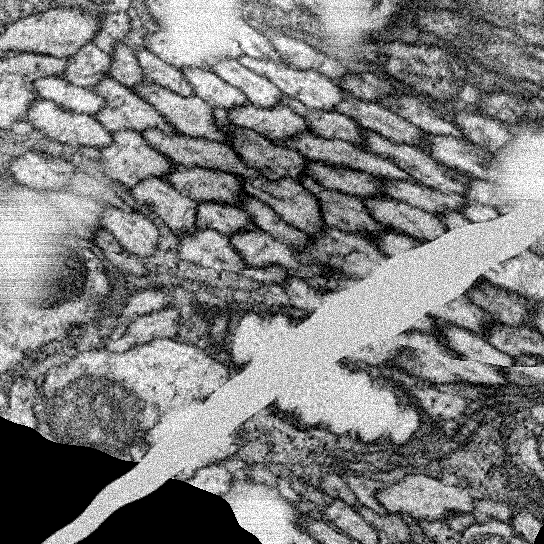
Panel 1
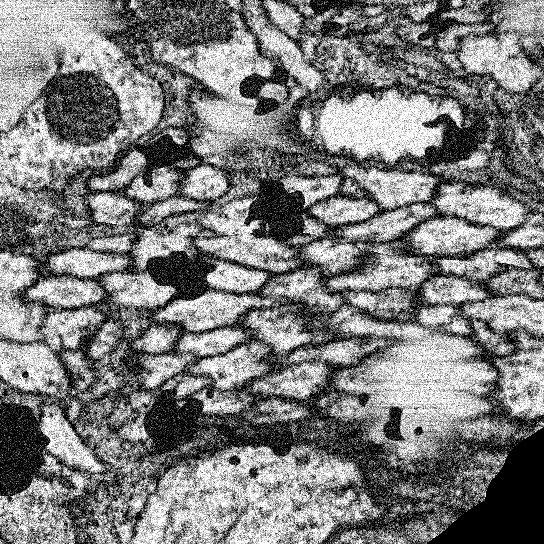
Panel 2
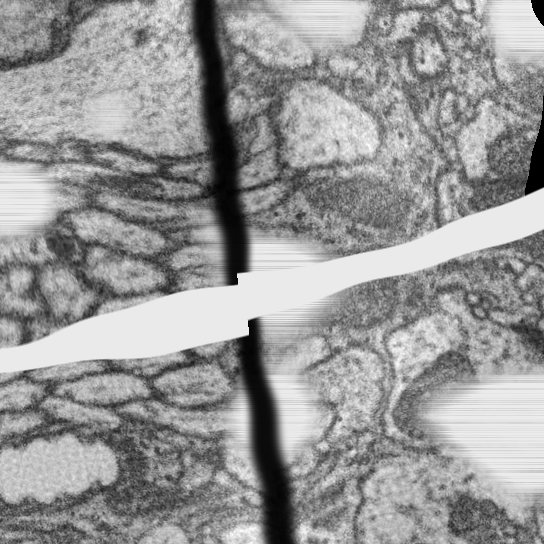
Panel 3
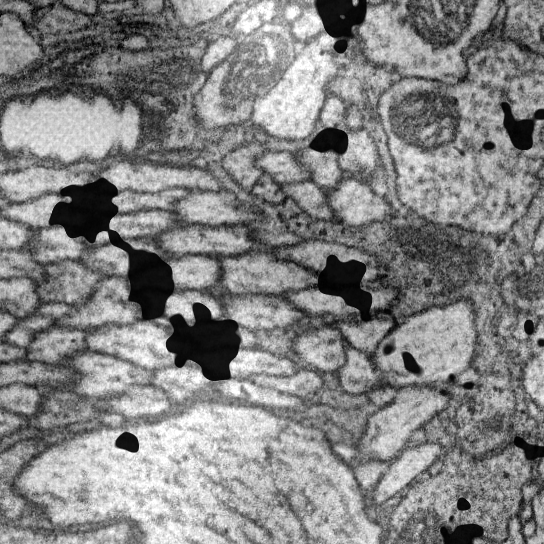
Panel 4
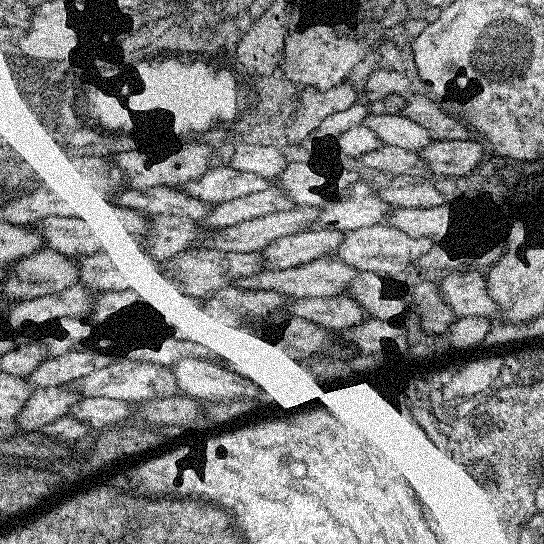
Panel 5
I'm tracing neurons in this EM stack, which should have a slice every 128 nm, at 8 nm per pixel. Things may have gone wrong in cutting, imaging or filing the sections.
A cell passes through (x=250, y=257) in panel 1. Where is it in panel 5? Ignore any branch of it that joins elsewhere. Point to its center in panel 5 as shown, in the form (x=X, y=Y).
(x=219, y=186)

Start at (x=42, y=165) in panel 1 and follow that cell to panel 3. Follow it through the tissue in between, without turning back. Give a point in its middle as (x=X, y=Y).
(x=298, y=357)

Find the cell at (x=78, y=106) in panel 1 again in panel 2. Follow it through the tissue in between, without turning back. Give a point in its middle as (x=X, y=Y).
(x=64, y=292)

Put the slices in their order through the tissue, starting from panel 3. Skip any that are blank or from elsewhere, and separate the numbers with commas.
3, 4, 5, 2, 1

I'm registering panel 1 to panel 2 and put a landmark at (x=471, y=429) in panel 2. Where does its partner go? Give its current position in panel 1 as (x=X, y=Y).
(x=521, y=115)

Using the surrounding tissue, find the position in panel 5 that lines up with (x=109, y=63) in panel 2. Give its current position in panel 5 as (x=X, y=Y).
(x=472, y=7)

